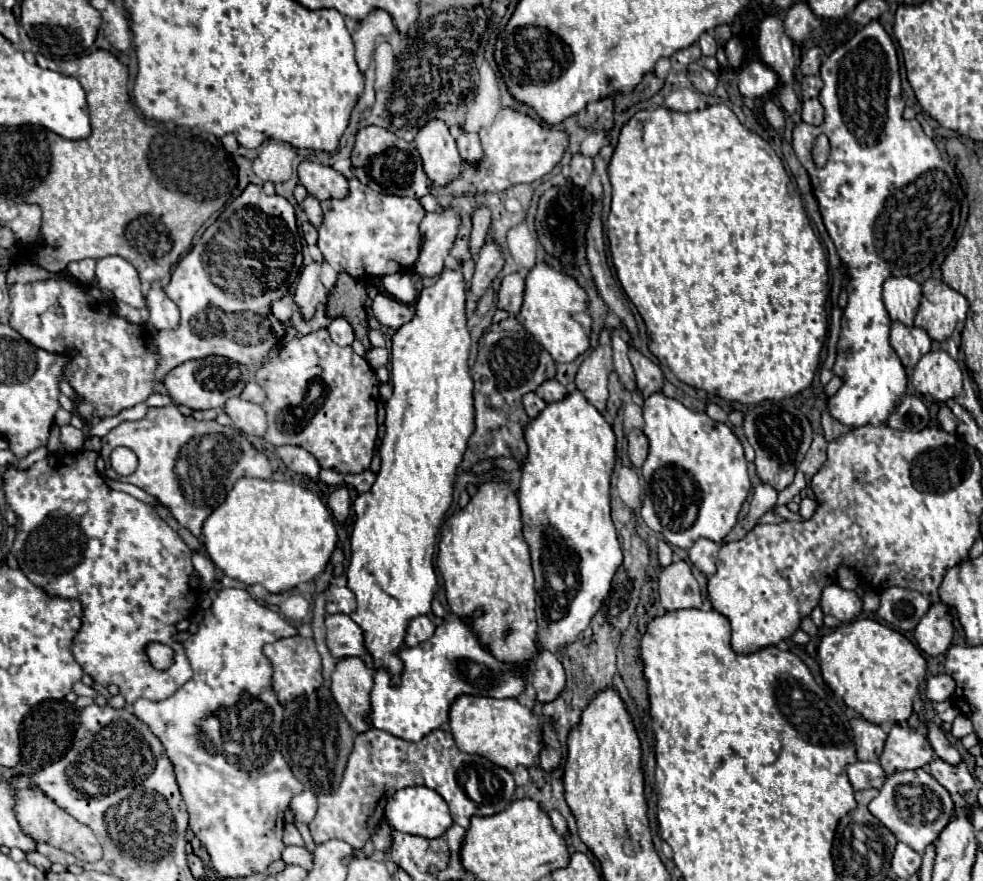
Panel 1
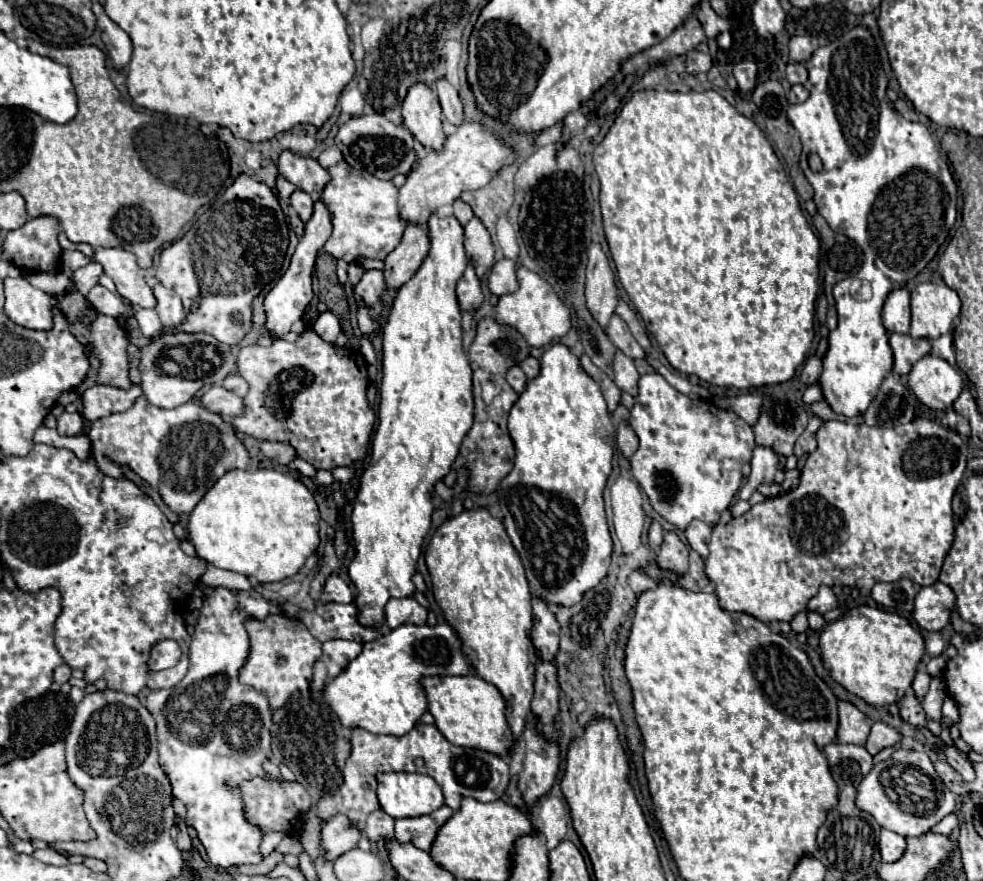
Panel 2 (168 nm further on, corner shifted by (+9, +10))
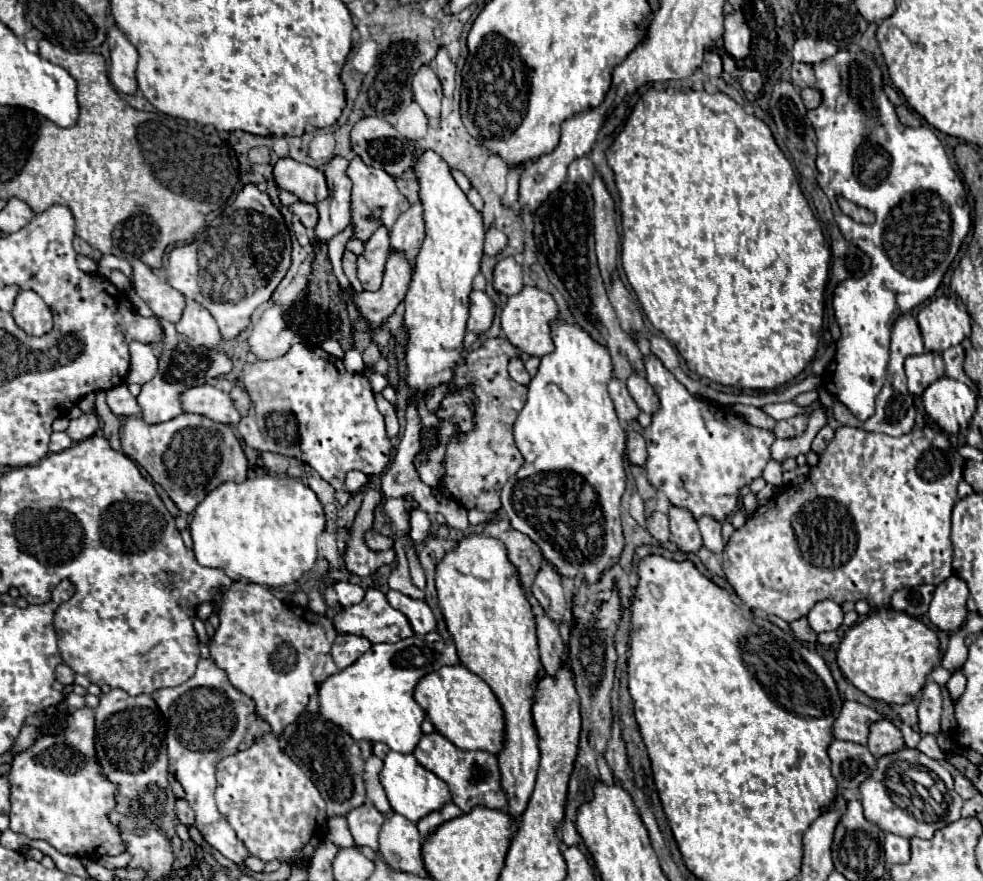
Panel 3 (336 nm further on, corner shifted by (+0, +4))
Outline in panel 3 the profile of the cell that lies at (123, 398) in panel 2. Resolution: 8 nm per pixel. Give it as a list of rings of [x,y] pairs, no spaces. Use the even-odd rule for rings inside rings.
[[[120,384],[116,388],[110,388],[108,392],[108,406],[116,416],[138,416],[140,414],[140,406],[136,402],[136,398],[128,392],[126,384]]]

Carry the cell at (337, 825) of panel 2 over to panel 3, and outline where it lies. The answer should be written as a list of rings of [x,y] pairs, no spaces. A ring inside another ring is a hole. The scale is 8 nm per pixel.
[[[362,804],[348,812],[348,826],[358,846],[370,846],[378,850],[378,832],[386,816],[376,810],[374,804]]]

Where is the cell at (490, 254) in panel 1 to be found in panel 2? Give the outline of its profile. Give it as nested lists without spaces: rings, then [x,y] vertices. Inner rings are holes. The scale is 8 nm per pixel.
[[[469,260],[465,274],[457,282],[457,300],[463,310],[475,310],[483,302],[479,278],[475,276],[475,262]]]

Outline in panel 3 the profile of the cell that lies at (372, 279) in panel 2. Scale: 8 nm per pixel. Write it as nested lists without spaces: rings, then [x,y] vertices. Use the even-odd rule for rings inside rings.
[[[380,226],[368,242],[364,242],[364,252],[356,258],[358,280],[364,290],[378,290],[382,284],[384,264],[390,254],[390,234],[386,226]]]

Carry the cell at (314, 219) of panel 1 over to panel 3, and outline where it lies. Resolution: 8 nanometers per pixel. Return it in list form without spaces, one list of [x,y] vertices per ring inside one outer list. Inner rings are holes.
[[[294,202],[292,204],[292,212],[300,218],[300,222],[306,228],[314,228],[318,222],[318,210],[314,204],[306,204],[306,202]]]

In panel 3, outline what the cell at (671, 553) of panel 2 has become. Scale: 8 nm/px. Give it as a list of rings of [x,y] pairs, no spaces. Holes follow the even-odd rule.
[[[670,506],[668,520],[670,520],[672,540],[678,544],[678,548],[682,552],[698,552],[698,548],[702,546],[702,536],[696,518],[692,518],[692,514],[688,514],[688,510],[684,508]]]

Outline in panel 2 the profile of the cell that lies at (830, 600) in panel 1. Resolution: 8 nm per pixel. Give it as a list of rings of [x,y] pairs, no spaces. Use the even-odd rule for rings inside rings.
[[[821,586],[819,594],[815,598],[811,598],[807,610],[813,610],[813,612],[819,612],[819,614],[825,614],[833,608],[839,606],[839,598],[835,596],[835,592],[829,588],[829,586]]]

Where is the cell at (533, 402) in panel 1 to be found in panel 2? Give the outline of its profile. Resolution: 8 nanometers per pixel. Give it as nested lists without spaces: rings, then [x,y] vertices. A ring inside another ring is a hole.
[[[513,366],[513,368],[507,372],[507,382],[509,382],[509,386],[511,386],[517,394],[521,394],[523,388],[527,386],[527,376],[523,374],[523,370],[521,370],[519,366]]]

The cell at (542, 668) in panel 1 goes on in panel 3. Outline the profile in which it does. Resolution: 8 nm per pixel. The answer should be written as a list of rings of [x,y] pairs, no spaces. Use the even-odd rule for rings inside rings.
[[[548,562],[542,564],[542,570],[532,584],[532,594],[556,624],[564,620],[566,598],[562,590],[562,578],[560,574],[556,574],[556,570],[552,570],[552,566],[548,566]]]

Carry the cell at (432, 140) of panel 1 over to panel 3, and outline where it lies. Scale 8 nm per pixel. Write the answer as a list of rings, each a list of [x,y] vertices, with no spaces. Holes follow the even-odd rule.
[[[422,66],[412,78],[414,100],[420,104],[428,118],[440,118],[442,104],[442,86],[430,66]]]

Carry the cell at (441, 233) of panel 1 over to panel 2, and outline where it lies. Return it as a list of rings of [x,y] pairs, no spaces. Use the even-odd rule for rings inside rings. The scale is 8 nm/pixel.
[[[409,224],[401,244],[385,258],[385,282],[391,288],[403,286],[427,256],[427,224]]]

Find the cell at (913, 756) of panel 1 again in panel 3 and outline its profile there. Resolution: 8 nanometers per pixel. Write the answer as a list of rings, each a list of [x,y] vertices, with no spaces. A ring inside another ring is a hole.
[[[884,718],[880,722],[872,722],[872,730],[870,730],[866,746],[874,758],[880,758],[900,750],[904,746],[904,738],[900,728],[892,720]]]

